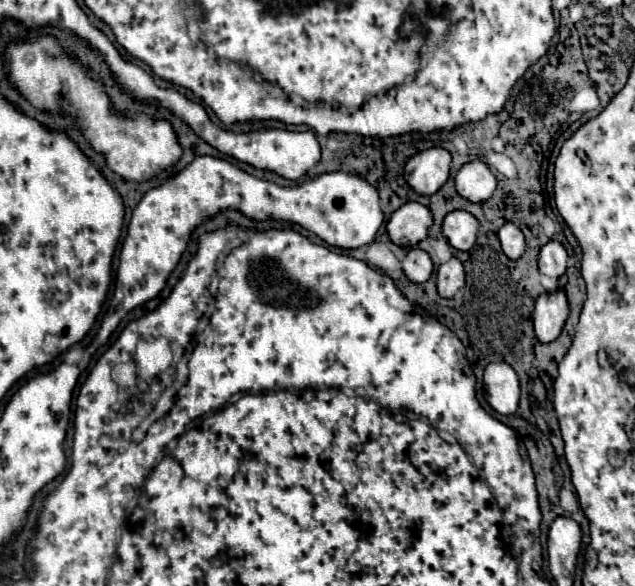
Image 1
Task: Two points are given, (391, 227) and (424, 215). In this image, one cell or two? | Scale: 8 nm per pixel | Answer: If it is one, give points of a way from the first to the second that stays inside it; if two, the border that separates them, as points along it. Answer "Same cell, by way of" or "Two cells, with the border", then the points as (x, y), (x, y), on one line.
Same cell, by way of (407, 211)

